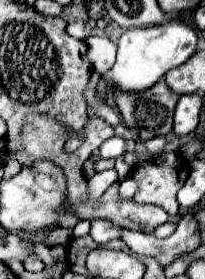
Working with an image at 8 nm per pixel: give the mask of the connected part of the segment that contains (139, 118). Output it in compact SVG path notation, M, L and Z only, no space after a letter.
M163 78L151 90L143 90L143 94L119 94L115 90L115 104L125 126L137 132L143 142L171 132L177 100L179 96L167 88Z

